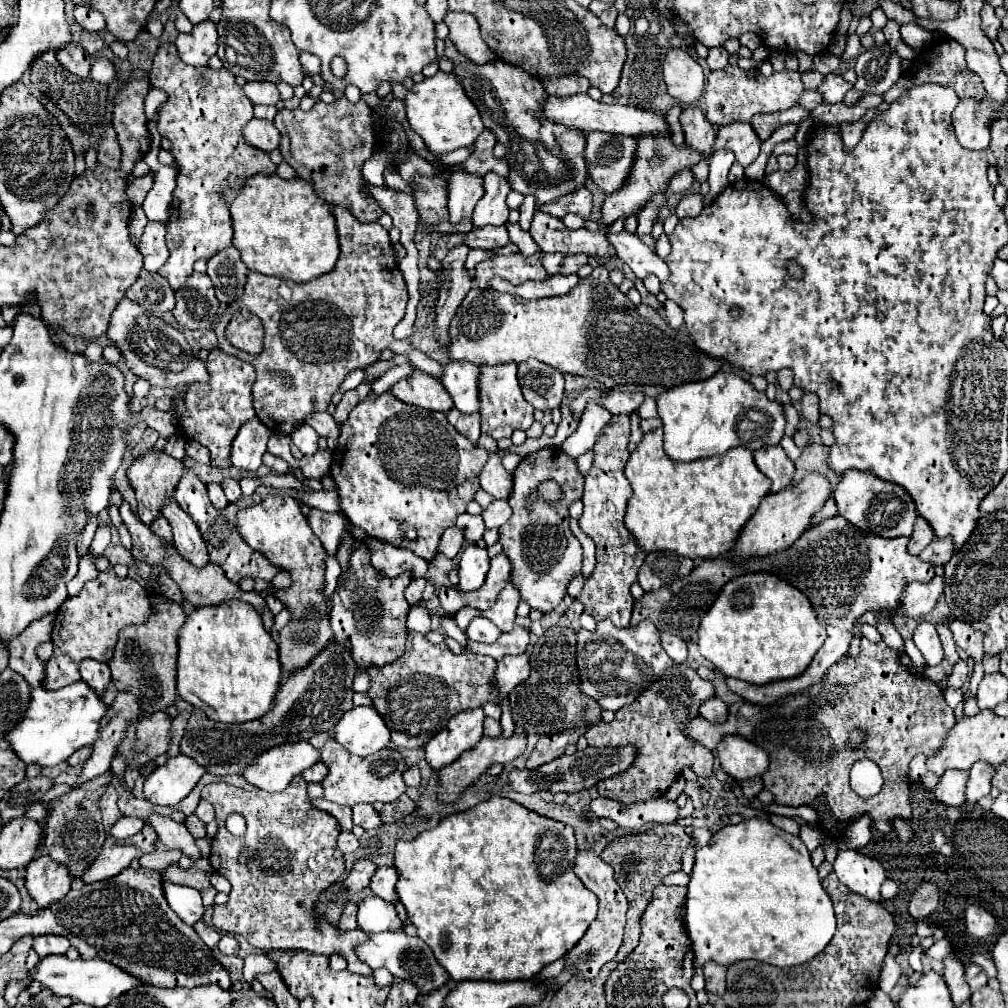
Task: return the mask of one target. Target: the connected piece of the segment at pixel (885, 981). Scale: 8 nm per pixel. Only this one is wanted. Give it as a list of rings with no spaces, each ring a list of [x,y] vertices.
[[[885,958],[883,962],[883,970],[879,977],[879,989],[885,989],[885,991],[891,991],[897,984],[902,974],[908,975],[908,969],[899,968],[899,964],[895,962],[895,958]]]

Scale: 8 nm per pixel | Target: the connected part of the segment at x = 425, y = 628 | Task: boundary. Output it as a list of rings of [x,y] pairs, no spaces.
[[[411,606],[409,618],[407,618],[407,628],[419,634],[427,634],[431,630],[431,618],[429,612],[423,606]]]

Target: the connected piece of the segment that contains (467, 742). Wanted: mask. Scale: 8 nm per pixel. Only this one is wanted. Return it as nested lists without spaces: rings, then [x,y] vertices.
[[[481,708],[453,716],[453,720],[449,720],[449,724],[425,744],[425,758],[429,766],[441,770],[457,760],[465,750],[473,748],[483,736],[483,718],[485,714]]]

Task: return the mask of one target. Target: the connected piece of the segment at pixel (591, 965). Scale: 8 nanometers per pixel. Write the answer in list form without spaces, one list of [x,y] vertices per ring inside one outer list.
[[[579,850],[577,852],[577,862],[575,862],[575,874],[579,880],[585,884],[585,888],[593,890],[593,894],[599,898],[599,914],[597,918],[589,924],[585,936],[575,944],[567,956],[565,956],[565,970],[573,972],[575,976],[581,976],[583,980],[593,980],[599,976],[603,964],[607,964],[611,958],[615,958],[621,940],[623,940],[623,928],[625,928],[625,908],[627,908],[627,898],[619,884],[613,878],[613,868],[603,862],[597,854],[591,850]]]

